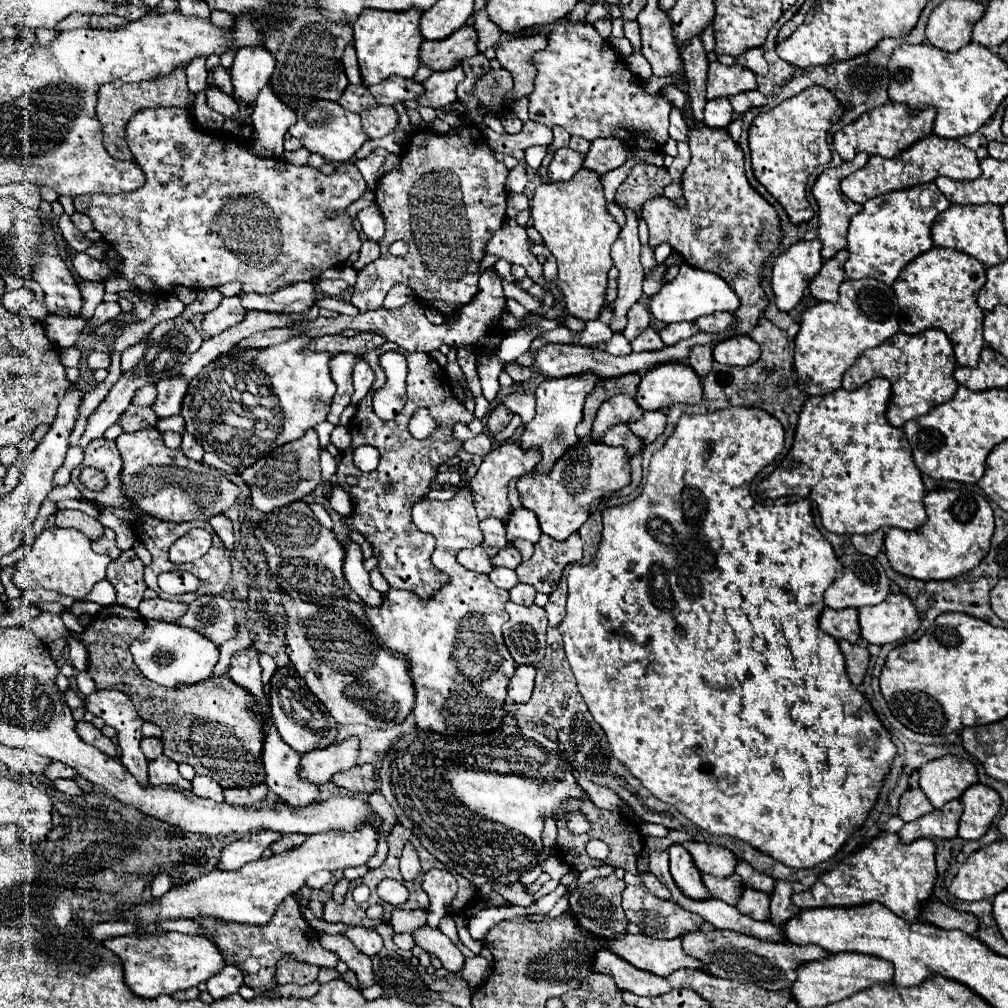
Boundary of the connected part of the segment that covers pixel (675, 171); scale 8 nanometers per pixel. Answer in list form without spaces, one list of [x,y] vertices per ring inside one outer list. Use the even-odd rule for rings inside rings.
[[[678,142],[678,156],[674,158],[672,166],[668,168],[670,176],[674,182],[680,182],[682,180],[682,172],[686,168],[686,164],[690,162],[690,150],[688,150],[688,144],[686,142]]]

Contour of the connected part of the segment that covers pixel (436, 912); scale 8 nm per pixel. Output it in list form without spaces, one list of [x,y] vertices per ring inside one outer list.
[[[434,870],[434,874],[428,872],[424,878],[424,890],[430,896],[430,908],[428,908],[430,926],[438,926],[442,918],[442,896],[448,896],[448,884],[452,884],[452,876],[442,870]]]

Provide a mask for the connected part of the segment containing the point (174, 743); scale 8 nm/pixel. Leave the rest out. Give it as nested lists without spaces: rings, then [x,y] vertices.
[[[116,604],[104,608],[82,634],[74,634],[74,638],[78,638],[88,650],[88,674],[96,682],[96,688],[114,688],[128,694],[134,700],[138,716],[162,728],[164,754],[174,762],[186,762],[194,766],[196,774],[206,774],[210,778],[216,778],[218,782],[232,782],[232,786],[250,786],[262,782],[266,778],[266,772],[262,772],[262,728],[258,728],[258,720],[254,720],[254,716],[246,712],[246,700],[250,700],[250,696],[246,696],[246,692],[234,686],[234,682],[226,676],[212,676],[198,684],[186,684],[178,688],[166,688],[146,680],[146,676],[138,672],[138,666],[130,656],[130,644],[142,632],[144,620],[138,616],[138,612]]]

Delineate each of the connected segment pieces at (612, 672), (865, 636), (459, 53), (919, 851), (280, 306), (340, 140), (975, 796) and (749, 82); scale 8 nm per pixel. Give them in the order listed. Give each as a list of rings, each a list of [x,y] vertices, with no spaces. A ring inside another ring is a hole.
[[[732,406],[732,408],[724,408],[724,410],[716,410],[716,412],[710,412],[710,414],[684,414],[680,420],[678,420],[678,426],[674,428],[672,436],[664,442],[664,446],[652,456],[650,460],[650,468],[648,468],[648,480],[644,484],[644,490],[640,492],[638,498],[634,498],[632,502],[626,502],[626,504],[618,504],[618,506],[612,506],[612,508],[606,508],[602,512],[602,524],[604,524],[604,530],[602,530],[602,542],[598,546],[598,552],[596,552],[596,558],[582,566],[582,564],[574,564],[568,572],[568,602],[566,602],[566,618],[560,622],[558,630],[564,638],[564,652],[566,652],[566,660],[570,662],[572,666],[572,672],[576,676],[576,682],[578,682],[578,690],[588,706],[588,710],[592,714],[592,717],[600,726],[602,730],[606,732],[608,736],[608,742],[610,742],[610,748],[612,748],[612,754],[654,794],[658,796],[660,800],[672,804],[680,814],[684,814],[688,820],[692,820],[696,826],[700,826],[702,830],[714,834],[714,836],[720,836],[720,834],[726,834],[726,836],[734,836],[734,838],[740,838],[748,844],[752,844],[754,848],[762,850],[764,854],[784,862],[786,866],[792,866],[792,868],[812,868],[820,862],[826,862],[830,860],[838,850],[840,846],[846,842],[846,838],[864,824],[870,808],[874,806],[876,798],[878,798],[878,792],[882,788],[882,780],[892,764],[892,758],[896,756],[896,746],[892,744],[888,732],[884,730],[884,726],[880,724],[880,720],[876,718],[870,702],[852,686],[852,682],[848,680],[846,676],[846,668],[844,668],[844,656],[838,648],[838,642],[822,632],[818,628],[818,616],[822,614],[824,610],[824,592],[826,588],[834,582],[836,578],[836,554],[830,546],[830,542],[820,534],[820,530],[816,528],[814,524],[814,516],[812,516],[812,506],[808,500],[792,500],[790,504],[783,505],[782,502],[777,501],[776,504],[758,504],[752,496],[750,496],[750,490],[748,490],[748,484],[754,480],[754,476],[768,464],[774,462],[774,458],[784,450],[784,428],[780,424],[778,418],[774,418],[772,414],[764,412],[762,408],[744,408],[744,406]]]
[[[888,594],[884,602],[876,606],[864,606],[858,612],[860,612],[860,636],[868,644],[884,646],[890,642],[900,642],[900,640],[910,638],[920,628],[918,612],[906,594]]]
[[[462,26],[450,38],[424,40],[420,48],[420,62],[432,70],[446,70],[460,64],[462,58],[478,54],[478,32],[472,26]]]
[[[880,832],[864,848],[846,856],[834,870],[822,874],[810,890],[792,896],[792,902],[806,910],[820,906],[860,906],[876,900],[904,920],[918,920],[918,900],[932,896],[934,888],[934,852],[934,842],[928,838],[904,844],[898,834]]]
[[[298,282],[282,286],[270,294],[240,292],[242,305],[248,310],[266,312],[304,312],[314,304],[314,286],[310,282]]]
[[[306,100],[302,106],[298,106],[296,116],[298,116],[298,120],[296,120],[294,126],[290,126],[288,134],[300,138],[302,144],[310,152],[320,154],[328,162],[350,160],[360,150],[360,146],[368,140],[368,136],[362,132],[360,116],[354,114],[354,112],[346,112],[346,108],[342,108],[338,102]],[[312,122],[318,122],[318,124],[312,124]]]
[[[974,784],[974,786],[966,788],[960,802],[964,806],[964,812],[960,818],[958,836],[964,840],[982,838],[988,832],[994,816],[1000,810],[998,792],[984,784]]]
[[[718,60],[710,62],[708,70],[708,92],[706,98],[720,98],[720,96],[730,96],[738,92],[748,92],[756,90],[756,74],[750,72],[748,68],[742,68],[740,64],[724,66]]]

